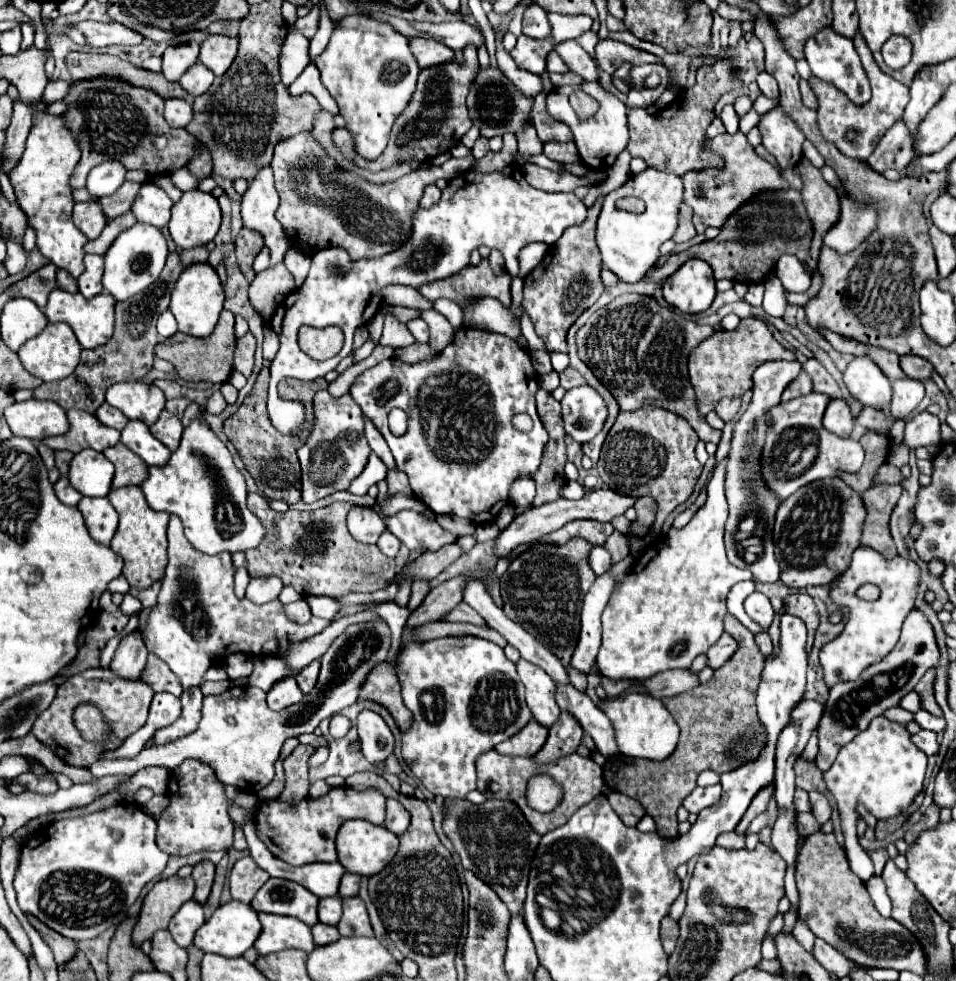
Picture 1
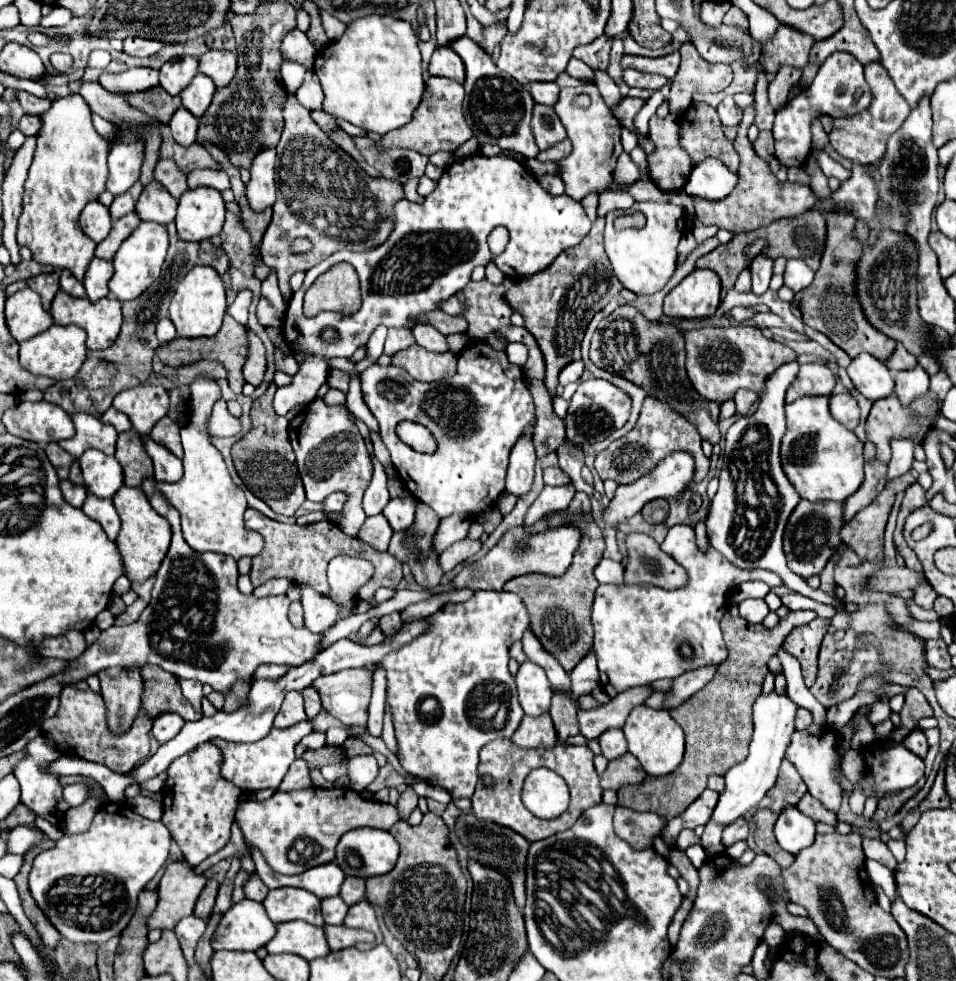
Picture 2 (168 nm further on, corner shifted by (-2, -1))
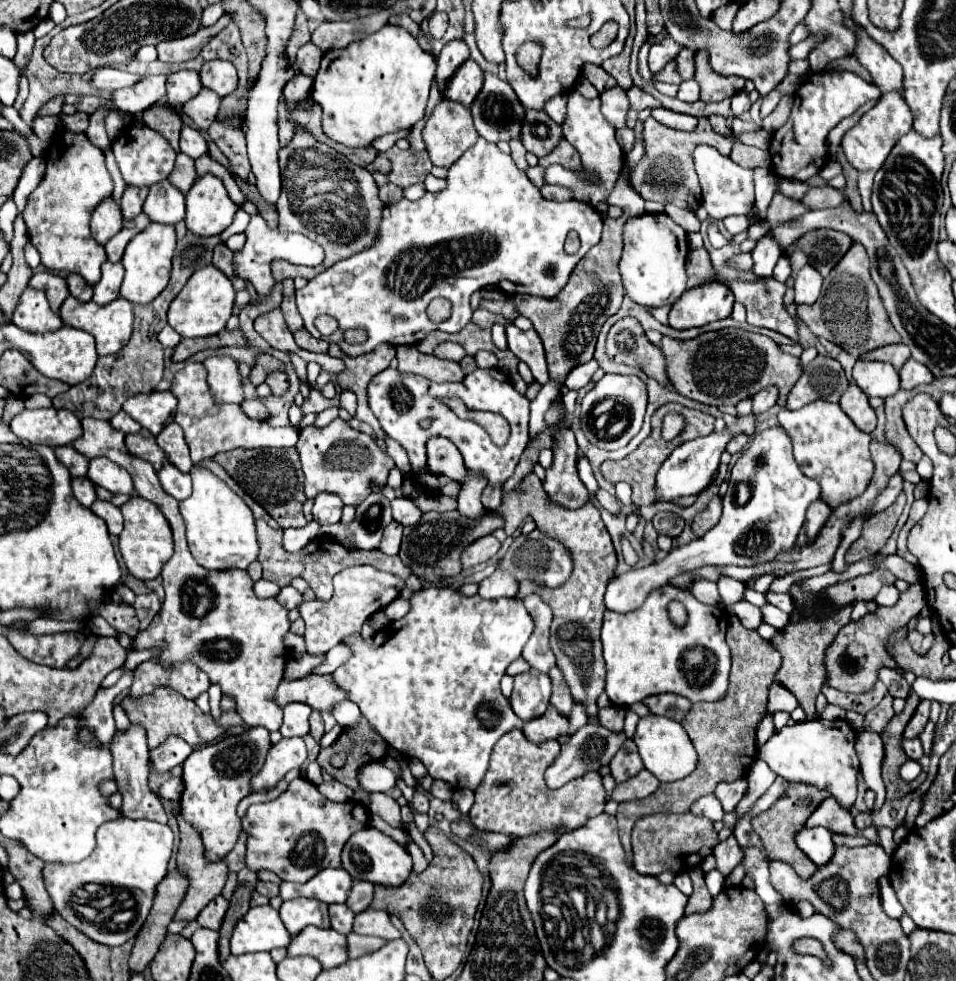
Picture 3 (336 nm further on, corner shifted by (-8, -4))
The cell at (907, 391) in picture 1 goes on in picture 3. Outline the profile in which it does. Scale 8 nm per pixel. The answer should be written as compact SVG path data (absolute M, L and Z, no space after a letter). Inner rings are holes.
M909 358L907 364L901 368L899 372L901 376L901 388L903 390L913 390L919 386L927 386L933 382L933 374L929 368L925 368L923 364L919 364L917 360Z

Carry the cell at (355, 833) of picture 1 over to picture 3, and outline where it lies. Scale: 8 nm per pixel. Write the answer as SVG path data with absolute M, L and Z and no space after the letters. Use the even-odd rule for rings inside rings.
M371 826L355 832L347 840L341 860L343 860L343 868L351 874L353 880L367 880L373 884L383 884L383 886L399 886L407 880L411 872L411 856L405 852L405 848L397 844L393 838L385 836L383 832Z

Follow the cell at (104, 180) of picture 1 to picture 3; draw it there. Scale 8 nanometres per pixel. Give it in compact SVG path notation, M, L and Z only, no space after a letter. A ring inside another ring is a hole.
M137 116L133 124L115 138L111 150L115 154L115 160L117 160L117 166L121 170L125 184L135 186L135 188L151 186L151 184L165 180L171 174L173 164L175 164L175 150L169 146L169 142L159 132L147 128L141 116Z

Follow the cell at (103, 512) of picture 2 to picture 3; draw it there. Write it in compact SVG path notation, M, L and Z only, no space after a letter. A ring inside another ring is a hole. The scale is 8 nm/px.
M95 500L95 502L91 504L91 510L93 510L99 518L105 520L105 524L109 526L109 532L111 532L111 534L115 534L115 536L121 534L121 530L123 530L123 516L121 516L121 510L119 510L115 504L105 502L105 500Z

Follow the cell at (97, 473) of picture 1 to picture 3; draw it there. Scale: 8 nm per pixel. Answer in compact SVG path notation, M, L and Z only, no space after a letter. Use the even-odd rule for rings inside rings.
M93 458L89 462L87 478L103 488L107 488L113 494L133 494L133 482L127 470L119 468L115 462L107 458Z

